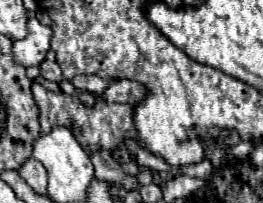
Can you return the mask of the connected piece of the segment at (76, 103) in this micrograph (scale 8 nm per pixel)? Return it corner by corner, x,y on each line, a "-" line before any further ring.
34,83
32,85
32,93
34,93
34,101
38,105
38,111
40,111
40,135
44,135
44,131
52,131
52,127
68,127
78,143
84,147
84,151
88,155
100,151
100,149
106,149
106,151
114,151
116,147
124,145
124,141
130,137
134,139
138,145
140,143
140,137
136,135
136,127
132,123
132,107
134,105
128,105
128,103
108,103
102,99
102,95
94,95
94,105
92,107
86,107
78,97
74,95
68,95
68,93
62,93
62,91
46,91
42,85

